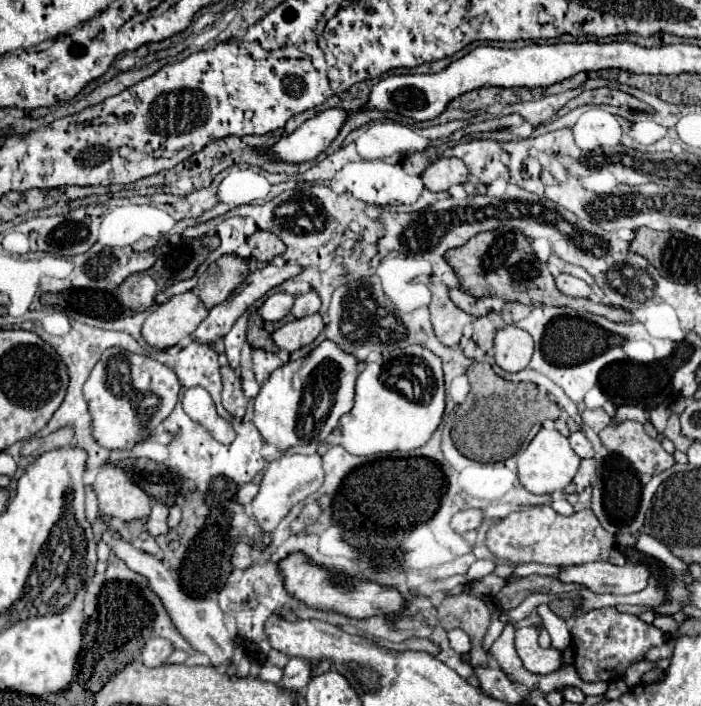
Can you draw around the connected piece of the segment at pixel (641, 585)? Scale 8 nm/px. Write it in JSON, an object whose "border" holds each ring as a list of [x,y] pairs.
{"border":[[[586,563],[562,567],[560,581],[578,583],[588,587],[594,593],[614,593],[614,595],[630,595],[646,589],[650,579],[650,569],[646,565],[612,565],[612,563]]]}

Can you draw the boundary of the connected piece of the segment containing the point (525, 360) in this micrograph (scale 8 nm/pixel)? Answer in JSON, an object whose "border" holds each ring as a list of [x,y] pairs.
{"border":[[[504,327],[494,339],[494,359],[504,371],[522,371],[528,367],[534,351],[532,335],[520,327]]]}

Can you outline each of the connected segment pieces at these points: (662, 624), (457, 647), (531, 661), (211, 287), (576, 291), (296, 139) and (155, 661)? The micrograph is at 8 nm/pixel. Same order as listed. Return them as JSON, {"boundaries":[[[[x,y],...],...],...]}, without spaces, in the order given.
{"boundaries":[[[[656,615],[654,625],[656,625],[658,629],[662,629],[668,637],[674,637],[674,635],[676,635],[676,629],[678,629],[678,623],[676,623],[672,617],[662,617],[662,615]]],[[[460,629],[448,631],[448,641],[450,641],[450,647],[452,647],[456,653],[460,653],[460,655],[466,655],[466,653],[470,651],[470,639],[468,639],[468,635],[466,635],[464,631],[460,631]]],[[[520,627],[516,631],[516,653],[522,659],[524,667],[530,673],[538,675],[548,675],[564,667],[562,661],[562,651],[550,647],[542,649],[538,645],[538,629],[536,627]]],[[[222,255],[198,277],[196,293],[208,309],[224,303],[230,293],[248,277],[248,263],[236,255]]],[[[558,275],[556,277],[556,287],[564,293],[564,295],[572,295],[572,297],[590,297],[592,289],[586,281],[578,279],[578,277],[572,277],[572,275]]],[[[336,107],[322,111],[316,117],[304,121],[302,127],[298,127],[292,135],[282,137],[272,147],[272,153],[288,163],[312,161],[334,141],[342,123],[344,111]]],[[[152,637],[146,641],[142,649],[142,661],[146,667],[158,667],[166,663],[166,659],[174,653],[174,645],[168,639],[162,637]]]]}

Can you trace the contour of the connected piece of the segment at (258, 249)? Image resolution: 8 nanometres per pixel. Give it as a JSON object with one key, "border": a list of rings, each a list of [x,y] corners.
{"border":[[[262,229],[248,237],[248,247],[252,249],[252,257],[260,261],[272,261],[274,257],[284,255],[286,251],[286,245],[282,243],[280,237]]]}

